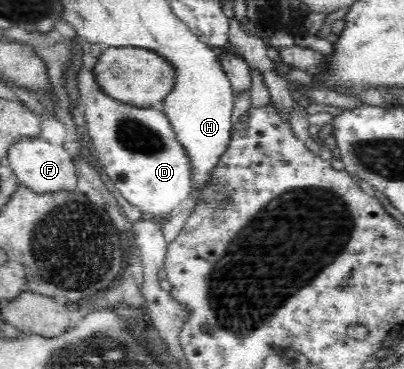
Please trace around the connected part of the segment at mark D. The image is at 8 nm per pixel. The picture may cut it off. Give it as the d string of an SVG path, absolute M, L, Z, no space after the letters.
M82 69L77 76L79 81L79 98L81 109L85 112L85 121L88 135L94 145L95 156L103 165L105 174L121 192L123 198L137 206L146 216L167 217L174 214L190 191L189 164L187 157L175 141L171 131L171 124L167 123L165 116L150 107L138 108L117 103L109 99L97 87L90 70Z

